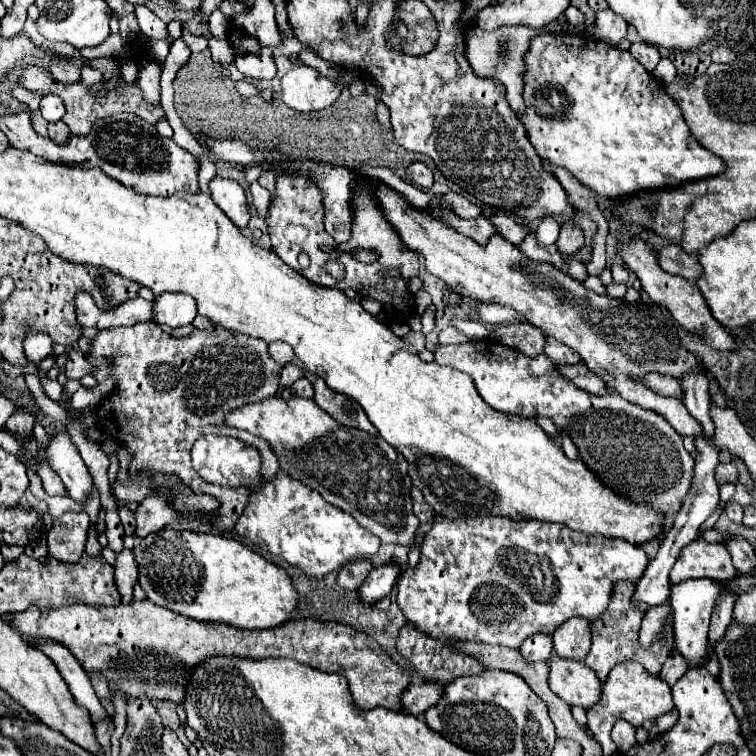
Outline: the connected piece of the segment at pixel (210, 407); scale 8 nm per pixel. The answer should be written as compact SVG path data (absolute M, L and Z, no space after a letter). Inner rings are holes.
M140 322L128 328L108 328L102 330L90 344L92 352L88 362L96 366L94 376L98 382L106 376L114 376L118 380L116 392L104 398L96 410L102 430L134 454L130 466L156 466L158 472L178 474L180 480L196 492L204 492L206 484L206 494L222 502L216 514L216 526L232 530L236 518L250 500L250 488L226 488L204 482L204 478L200 478L192 468L190 450L204 434L232 436L260 450L260 478L264 482L270 482L270 478L276 476L278 458L270 450L270 444L254 434L224 424L224 416L234 408L266 400L278 392L282 366L270 358L268 344L260 338L234 334L222 326L194 330L186 338L172 338L162 332L156 322ZM108 356L114 358L112 368Z

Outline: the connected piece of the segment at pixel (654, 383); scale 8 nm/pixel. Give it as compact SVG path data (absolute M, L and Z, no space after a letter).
M646 374L642 380L650 390L662 394L662 396L674 396L682 398L682 386L678 378L672 376L662 376L662 374Z

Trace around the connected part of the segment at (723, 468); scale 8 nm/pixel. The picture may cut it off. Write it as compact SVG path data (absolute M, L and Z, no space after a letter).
M732 462L730 464L720 464L716 468L716 482L718 484L726 484L726 482L738 484L738 470L736 470L736 466Z

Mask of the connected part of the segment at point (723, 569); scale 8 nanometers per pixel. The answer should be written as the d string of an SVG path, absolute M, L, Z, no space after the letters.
M696 538L678 556L670 572L670 582L684 582L690 578L708 578L720 584L732 582L738 572L732 566L730 552L724 544L710 544L704 538Z

